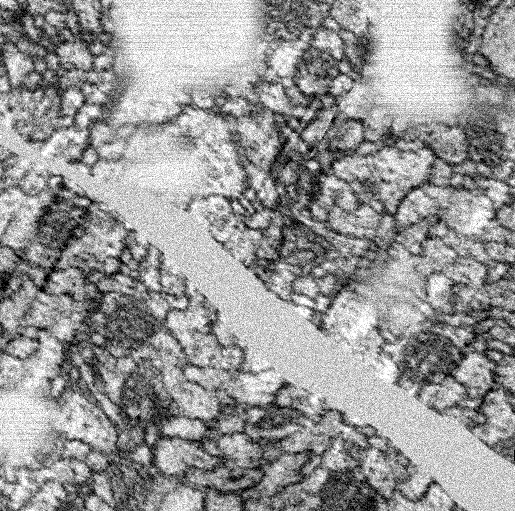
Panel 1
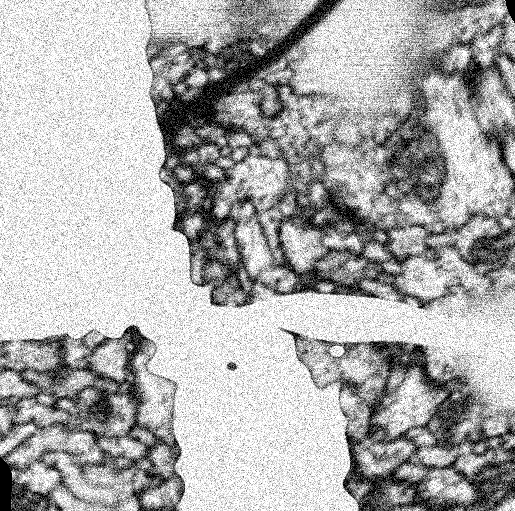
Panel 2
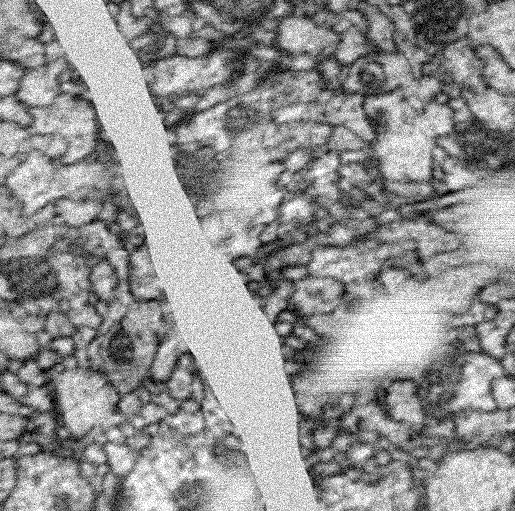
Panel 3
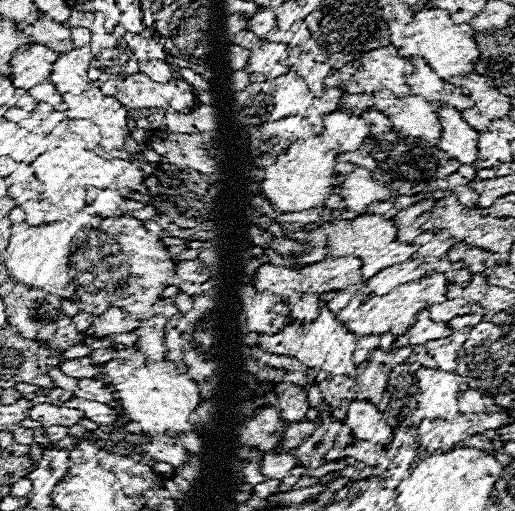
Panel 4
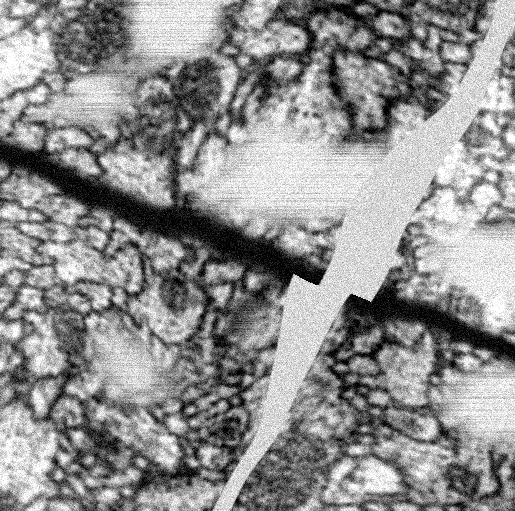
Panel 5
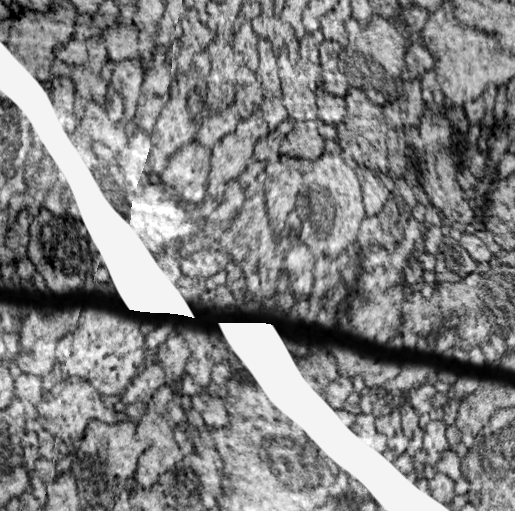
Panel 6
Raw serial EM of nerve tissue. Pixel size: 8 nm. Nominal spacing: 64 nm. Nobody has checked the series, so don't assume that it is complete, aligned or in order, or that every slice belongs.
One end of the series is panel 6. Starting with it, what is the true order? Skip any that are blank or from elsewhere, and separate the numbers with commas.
6, 5, 2, 1, 3, 4

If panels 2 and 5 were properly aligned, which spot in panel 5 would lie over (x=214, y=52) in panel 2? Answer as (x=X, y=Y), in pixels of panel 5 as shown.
(x=202, y=444)

